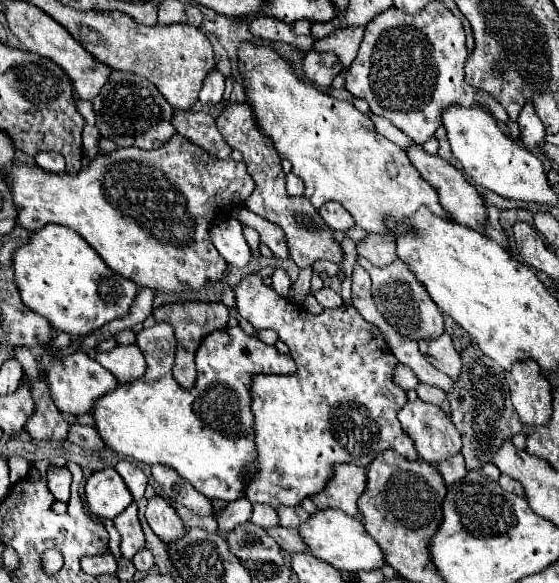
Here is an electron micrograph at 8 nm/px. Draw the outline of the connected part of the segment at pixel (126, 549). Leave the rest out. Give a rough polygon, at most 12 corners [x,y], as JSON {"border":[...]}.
{"border":[[132,502],[114,518],[120,552],[132,558],[144,550],[138,508]]}

